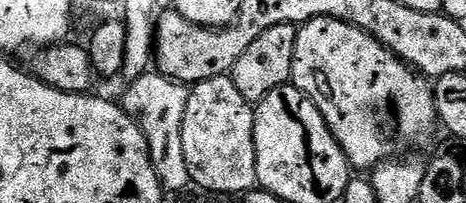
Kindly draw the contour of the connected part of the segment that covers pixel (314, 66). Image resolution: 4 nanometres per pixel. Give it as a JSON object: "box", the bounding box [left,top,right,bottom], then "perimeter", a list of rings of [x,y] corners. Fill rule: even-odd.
{"box":[290,18,439,172],"perimeter":[[[311,18],[298,26],[290,76],[294,87],[314,101],[355,171],[370,172],[375,166],[387,161],[390,133],[394,130],[393,114],[398,117],[398,134],[406,142],[413,139],[424,141],[433,132],[434,126],[439,125],[431,83],[409,64],[401,62],[384,43],[376,41],[371,34],[335,18]]]}

